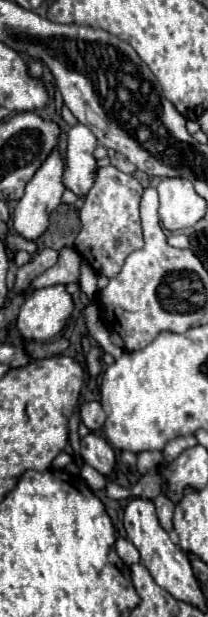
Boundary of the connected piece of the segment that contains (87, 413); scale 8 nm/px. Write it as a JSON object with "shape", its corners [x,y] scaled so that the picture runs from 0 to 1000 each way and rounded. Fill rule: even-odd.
{"shape":[[[409,650],[389,656],[389,666],[380,666],[399,686],[438,695],[438,699],[466,699],[486,695],[486,686],[505,686],[505,666],[486,666],[486,656],[466,650]]]}

